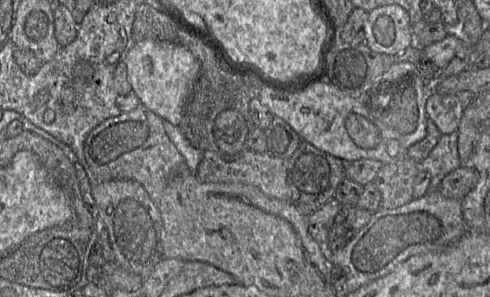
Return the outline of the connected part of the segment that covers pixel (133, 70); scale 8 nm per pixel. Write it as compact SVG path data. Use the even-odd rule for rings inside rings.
M146 39L136 42L123 62L127 67L132 92L139 98L141 104L163 120L178 126L200 74L200 64L194 55L180 44Z

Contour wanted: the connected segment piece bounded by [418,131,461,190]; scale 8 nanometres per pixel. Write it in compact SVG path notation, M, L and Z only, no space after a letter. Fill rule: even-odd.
M457 131L442 134L429 155L418 161L418 171L424 170L431 176L432 190L437 190L445 176L461 167L457 140Z

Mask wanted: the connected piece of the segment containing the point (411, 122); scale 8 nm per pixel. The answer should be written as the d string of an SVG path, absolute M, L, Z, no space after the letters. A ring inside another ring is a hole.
M424 78L423 95L419 96L419 113L415 92L410 89L408 82L408 91L406 95L397 95L392 86L391 94L383 94L381 100L365 93L365 100L351 97L342 92L333 83L323 80L312 84L307 89L287 93L263 86L258 99L266 106L269 111L283 119L303 141L306 141L334 157L353 162L360 159L372 159L380 161L382 164L388 164L393 161L407 157L407 150L413 144L422 140L427 133L426 103L428 98L434 93L434 78Z

